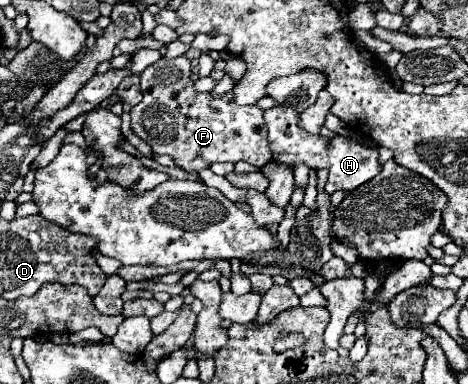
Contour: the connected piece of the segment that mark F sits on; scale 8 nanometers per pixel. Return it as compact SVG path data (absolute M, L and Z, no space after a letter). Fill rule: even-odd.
M187 56L177 58L161 58L159 62L151 64L141 72L141 94L143 100L131 108L131 130L145 140L155 154L167 154L173 162L183 168L185 172L199 172L209 168L213 162L251 162L253 166L261 168L271 160L269 140L267 140L267 126L263 118L263 110L259 106L243 108L233 102L233 92L223 96L213 96L211 92L197 92L191 80L191 60Z

